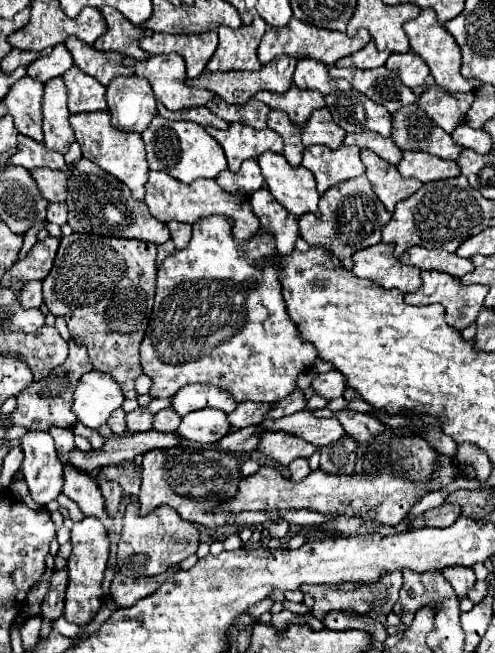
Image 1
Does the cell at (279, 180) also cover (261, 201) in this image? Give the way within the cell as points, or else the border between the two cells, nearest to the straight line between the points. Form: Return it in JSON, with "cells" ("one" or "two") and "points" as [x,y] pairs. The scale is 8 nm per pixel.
{"cells":"two","points":[[265,186],[268,187],[269,192],[283,208],[286,208],[291,214],[298,217]]}

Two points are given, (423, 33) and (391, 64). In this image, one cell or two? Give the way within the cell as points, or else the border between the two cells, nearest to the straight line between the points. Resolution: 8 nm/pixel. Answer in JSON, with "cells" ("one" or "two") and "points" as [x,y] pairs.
{"cells":"two","points":[[410,51],[415,52],[415,54],[418,54],[419,56],[421,56],[421,58],[423,58],[425,64],[427,64],[430,70],[430,80]]}

